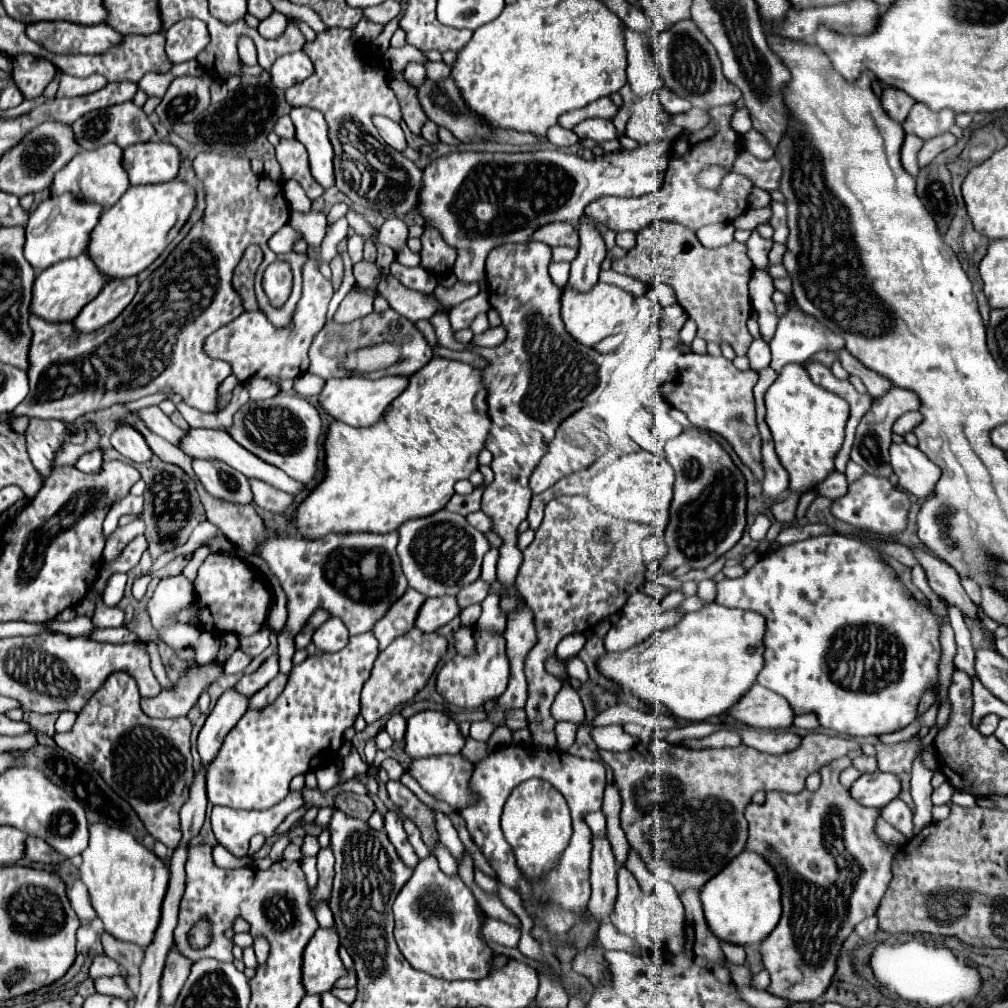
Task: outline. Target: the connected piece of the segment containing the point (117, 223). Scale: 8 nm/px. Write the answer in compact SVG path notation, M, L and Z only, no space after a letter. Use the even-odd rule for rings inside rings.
M175 178L163 184L129 186L123 198L101 214L99 224L91 232L89 256L111 278L127 278L143 272L155 262L169 242L177 236L195 208L195 190Z

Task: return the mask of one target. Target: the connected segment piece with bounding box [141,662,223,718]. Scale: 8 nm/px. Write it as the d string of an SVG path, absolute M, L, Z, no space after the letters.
M213 662L205 666L189 666L183 672L183 678L175 686L175 690L161 690L159 696L141 700L141 710L151 718L179 718L187 716L187 712L197 704L197 698L207 686L223 674L223 668Z

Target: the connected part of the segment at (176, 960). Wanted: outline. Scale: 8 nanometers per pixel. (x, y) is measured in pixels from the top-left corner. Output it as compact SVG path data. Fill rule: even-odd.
M173 948L167 956L167 964L165 964L165 970L163 970L163 976L161 976L161 1000L159 1004L167 1006L167 1004L173 1004L189 976L189 970L191 970L191 960L187 960L185 956L179 956L179 952Z

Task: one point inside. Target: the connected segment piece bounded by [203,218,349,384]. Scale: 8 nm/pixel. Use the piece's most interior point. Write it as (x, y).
(248, 347)

